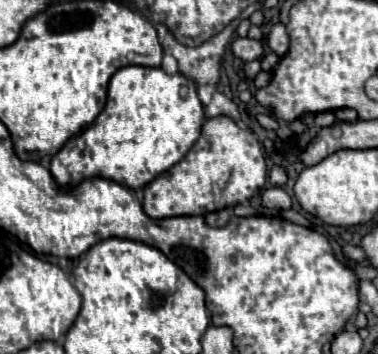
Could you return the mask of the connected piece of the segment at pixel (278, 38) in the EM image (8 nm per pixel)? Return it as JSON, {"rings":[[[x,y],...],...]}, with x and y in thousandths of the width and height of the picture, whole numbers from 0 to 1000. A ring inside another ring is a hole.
{"rings":[[[746,68],[720,73],[720,85],[714,85],[714,96],[709,96],[709,130],[714,130],[741,164],[762,147],[762,136],[767,136],[767,102],[762,102],[762,90],[757,90],[757,79],[751,79]]]}

